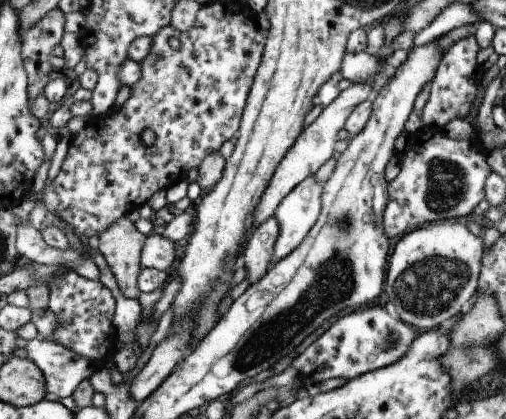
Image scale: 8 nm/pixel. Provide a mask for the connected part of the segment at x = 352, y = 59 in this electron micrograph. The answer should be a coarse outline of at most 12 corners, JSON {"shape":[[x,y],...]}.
{"shape":[[347,51],[340,72],[377,93],[394,66],[381,66],[366,51]]}

